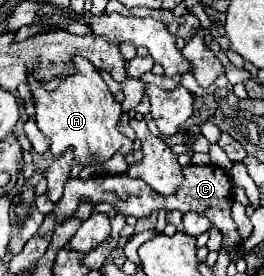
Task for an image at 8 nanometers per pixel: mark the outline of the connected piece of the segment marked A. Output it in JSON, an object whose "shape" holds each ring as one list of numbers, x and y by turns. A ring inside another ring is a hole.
{"shape":[[76,56,72,58,74,74,66,76,64,82,48,92,44,90,44,82,38,80,34,74,30,74,28,84,32,88,34,96,34,108,36,108,36,124,38,128,48,136,50,151,54,156,60,156,68,148,74,148,74,162,88,166,92,162,92,156,98,162,104,162,114,156,114,152,132,152,132,142,116,128,122,110,120,104,112,98,106,82,100,78,100,74,86,62,86,58]]}

